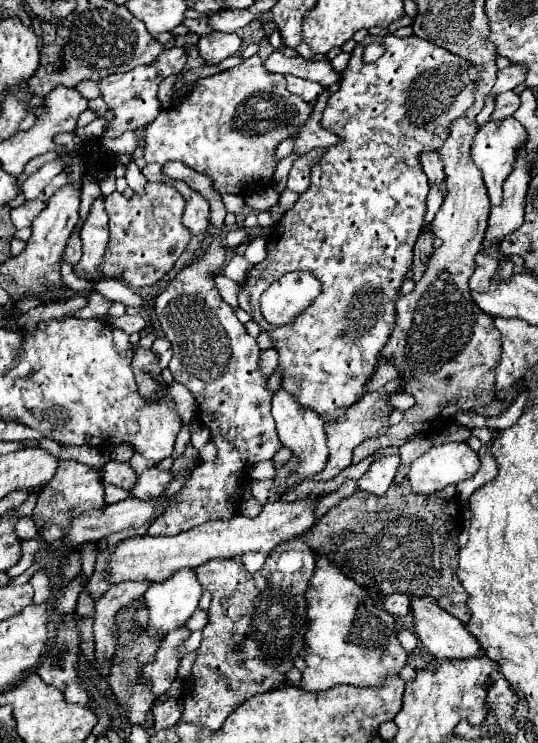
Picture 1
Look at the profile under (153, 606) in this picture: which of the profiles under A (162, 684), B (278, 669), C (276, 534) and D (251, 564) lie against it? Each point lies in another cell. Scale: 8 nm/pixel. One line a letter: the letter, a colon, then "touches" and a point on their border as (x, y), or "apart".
A: touches (169, 633)
B: touches (197, 580)
C: touches (171, 575)
D: apart

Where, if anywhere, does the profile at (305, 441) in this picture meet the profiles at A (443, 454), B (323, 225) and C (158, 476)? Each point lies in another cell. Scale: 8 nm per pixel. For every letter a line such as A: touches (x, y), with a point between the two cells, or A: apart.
A: apart
B: touches (300, 404)
C: apart

